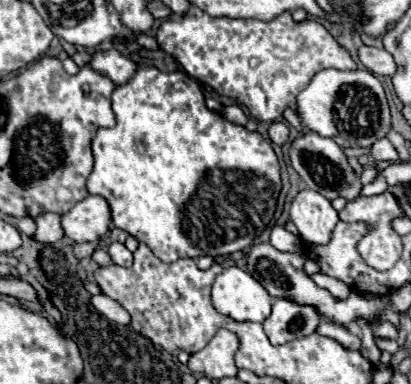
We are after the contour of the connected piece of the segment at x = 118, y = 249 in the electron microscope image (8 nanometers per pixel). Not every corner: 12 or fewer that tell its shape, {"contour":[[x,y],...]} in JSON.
{"contour":[[122,243],[108,249],[112,261],[120,267],[132,265],[132,253]]}

